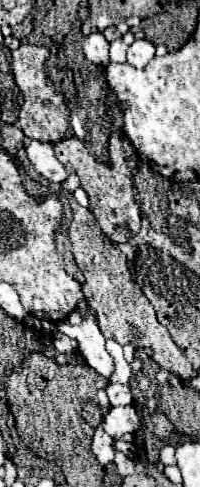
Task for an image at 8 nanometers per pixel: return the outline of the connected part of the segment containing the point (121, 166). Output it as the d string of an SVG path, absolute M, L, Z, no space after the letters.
M115 131L109 137L109 155L111 155L111 165L107 163L97 163L89 151L85 149L85 143L79 141L77 137L61 139L53 145L55 157L63 163L67 173L77 173L81 179L81 187L89 195L89 211L95 215L101 231L113 241L113 243L125 243L133 235L139 233L141 225L141 211L135 201L135 189L131 183L129 173L133 171L131 165L135 163L135 149L125 137L119 137Z

